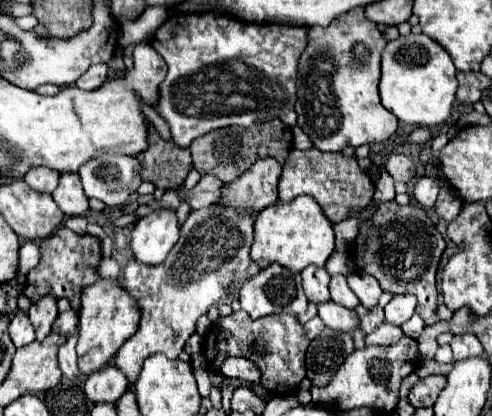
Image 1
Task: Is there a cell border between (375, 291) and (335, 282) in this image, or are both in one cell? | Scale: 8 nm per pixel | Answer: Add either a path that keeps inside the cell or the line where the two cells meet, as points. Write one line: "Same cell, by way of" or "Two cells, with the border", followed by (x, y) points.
Two cells, with the border (347, 276), (348, 285), (350, 286), (350, 289), (352, 289), (352, 291), (356, 294), (356, 297), (358, 297), (358, 299), (360, 300), (360, 304)

